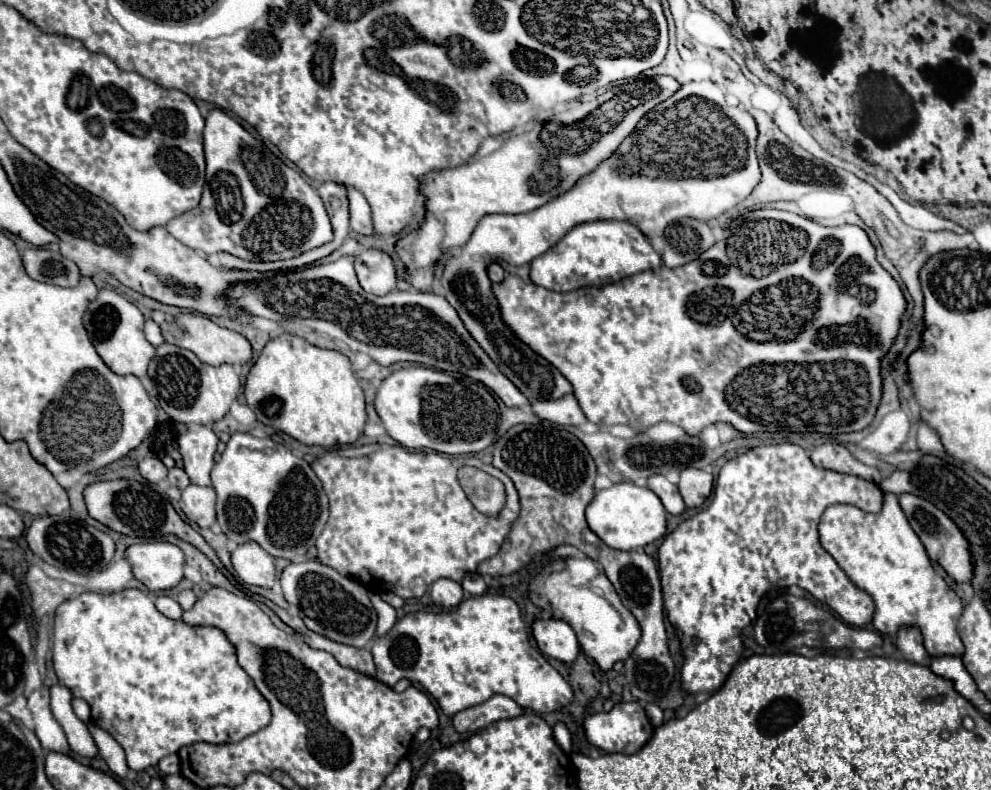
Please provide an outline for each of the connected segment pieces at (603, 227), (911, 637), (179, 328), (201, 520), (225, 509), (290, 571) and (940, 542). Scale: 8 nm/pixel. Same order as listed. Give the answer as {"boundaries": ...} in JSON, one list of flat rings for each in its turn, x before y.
{"boundaries":[[[595,220,575,226,553,250,535,258,531,262,531,282,553,292,569,292,583,286,605,286,645,270,657,270,659,266,661,256,637,226,625,220]],[[903,626,903,628,899,628,895,644,897,644,897,648,903,652,903,656,907,660,913,660,917,664,929,666,931,656,927,654,927,650,923,646,923,636,921,636,921,630,917,626]],[[179,314,171,322,161,324,161,330,163,330,163,336,165,336,167,342,195,352,197,358,201,362,205,362,205,364,211,364,211,366,221,366,221,364,247,364,251,360,251,344,249,344,249,340,243,338,241,334,237,334,237,332,231,332,227,328,217,326,207,316]],[[189,484,183,490,181,510,185,516,201,528,207,528,215,522,215,494,213,488,203,488,197,484]],[[247,432,231,434,211,480,217,492,217,522,223,534,237,544,257,542,275,558,303,560,329,518,329,498,313,468,271,438,255,438]],[[305,560,299,564,289,564,281,572,281,588,285,600,299,608,299,616,305,626,333,642,365,648,375,638,377,612,371,606,367,592,355,580,341,576,331,566,315,560]],[[901,494,899,504,901,504,911,528,915,530,915,534,923,542,929,558,933,562,937,562,957,584,963,584,963,582,971,584,973,574,975,574,975,562,973,562,973,556,971,556,969,540,965,538,961,528,947,514,943,514,937,506,933,506,931,502,923,500,915,494]]]}

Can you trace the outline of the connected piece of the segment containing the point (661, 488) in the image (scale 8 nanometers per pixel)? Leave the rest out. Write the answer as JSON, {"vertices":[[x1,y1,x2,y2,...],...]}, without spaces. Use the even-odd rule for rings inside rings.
{"vertices":[[653,476,649,478,649,488,659,496,665,510,673,516,679,516,685,512,685,502,677,490,675,484,671,484,665,476]]}

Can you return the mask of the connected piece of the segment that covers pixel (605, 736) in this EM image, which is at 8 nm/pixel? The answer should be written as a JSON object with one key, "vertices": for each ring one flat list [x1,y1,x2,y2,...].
{"vertices":[[619,702,609,712,587,716,585,722,587,722,587,740,605,752,635,754,653,734,653,726,647,718,647,712,639,702]]}

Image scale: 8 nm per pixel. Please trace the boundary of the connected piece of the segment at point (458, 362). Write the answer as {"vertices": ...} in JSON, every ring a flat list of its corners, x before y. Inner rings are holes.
{"vertices":[[339,258,331,264,279,274,263,282,237,284,227,294,233,304,241,306,253,316,263,316,279,324,283,324,287,318,299,326,323,332,345,342,351,350,369,354,381,366,415,362,427,368,433,366,445,372,459,372,483,382,505,402,505,406,529,404,529,400,513,386,513,382,509,382,509,378,497,370,495,362,465,330,465,324,461,318,457,318,457,310,453,310,443,296,417,290,393,290,385,296,365,294,357,282,351,258]]}

